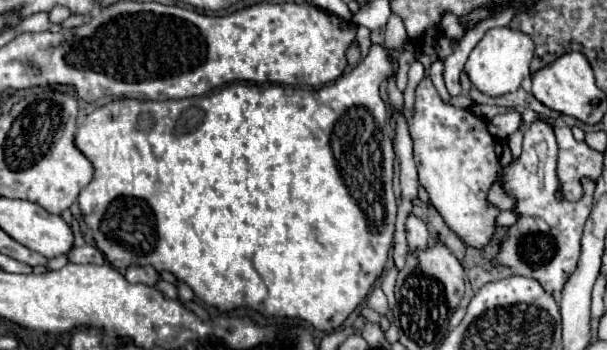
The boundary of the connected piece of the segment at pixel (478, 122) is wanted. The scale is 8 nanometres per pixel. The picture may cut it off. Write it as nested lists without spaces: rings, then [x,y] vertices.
[[[423,78],[421,84],[417,86],[417,90],[415,90],[415,116],[409,122],[409,132],[413,138],[413,156],[415,156],[415,162],[419,168],[419,182],[429,192],[431,204],[443,216],[445,224],[467,246],[477,248],[477,250],[483,250],[485,246],[489,246],[493,234],[499,230],[497,216],[501,212],[497,206],[493,206],[487,200],[487,192],[489,192],[491,184],[495,182],[497,172],[501,168],[499,158],[495,154],[495,138],[489,134],[487,124],[489,122],[485,118],[473,114],[471,110],[445,104],[429,78]]]

